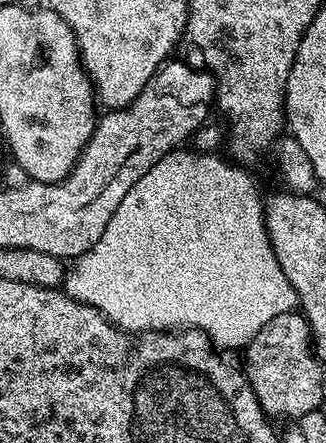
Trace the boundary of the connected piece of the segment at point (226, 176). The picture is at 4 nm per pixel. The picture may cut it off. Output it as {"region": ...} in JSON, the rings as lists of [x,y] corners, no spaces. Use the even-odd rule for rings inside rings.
{"region":[[[179,147],[174,152],[164,155],[164,159],[160,159],[160,163],[156,163],[156,167],[152,167],[152,171],[148,171],[148,175],[144,175],[144,179],[138,180],[132,186],[132,191],[128,191],[128,195],[124,195],[120,207],[116,207],[116,215],[112,215],[112,219],[108,219],[108,227],[104,227],[104,235],[100,235],[100,239],[96,239],[96,243],[90,250],[71,264],[74,265],[71,269],[69,266],[64,277],[64,291],[73,301],[96,307],[112,324],[119,325],[120,328],[126,329],[130,333],[173,331],[183,327],[199,329],[200,332],[210,336],[210,341],[215,349],[219,351],[241,350],[258,334],[260,327],[264,327],[272,319],[276,319],[276,315],[295,312],[299,308],[298,296],[292,283],[288,283],[284,271],[280,271],[280,263],[272,251],[272,243],[266,234],[263,198],[258,198],[258,193],[254,190],[253,179],[242,170],[245,168],[233,160],[225,159],[226,161],[224,161],[218,157],[219,155],[194,151],[185,153],[186,151],[185,148]]]}

